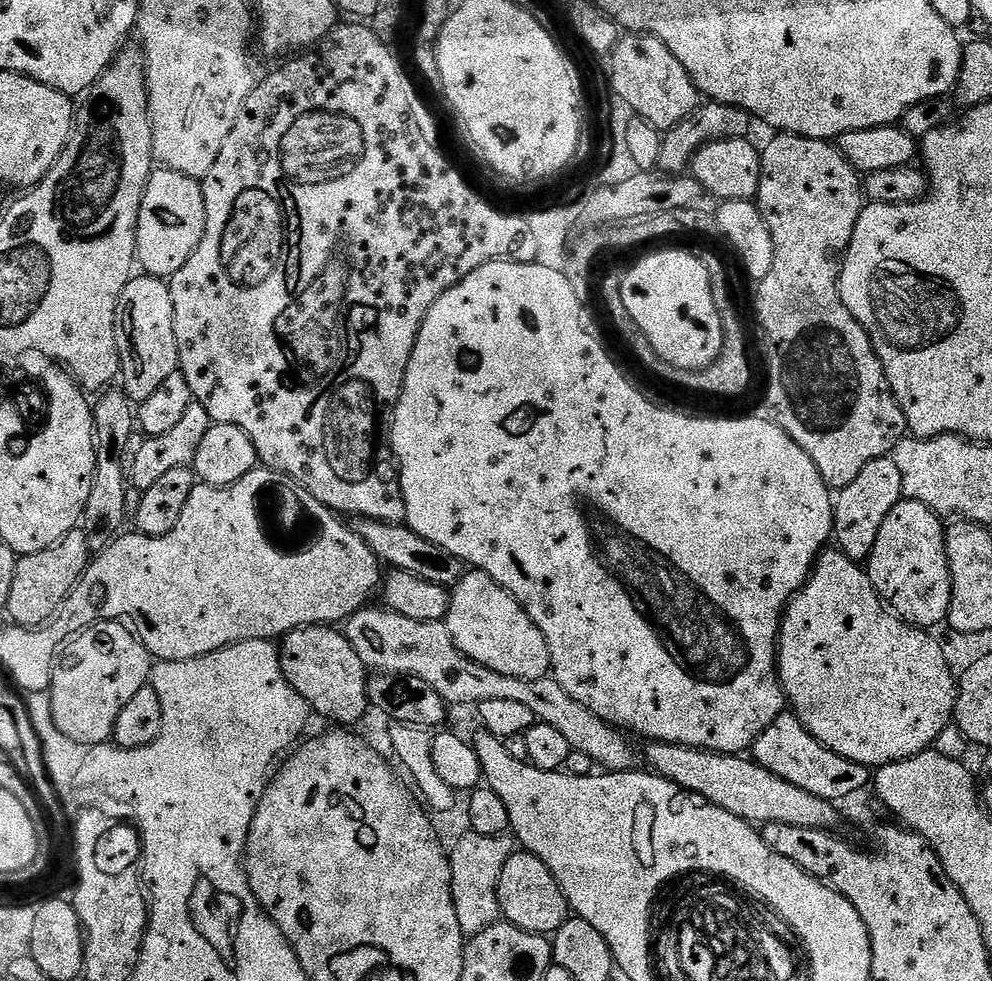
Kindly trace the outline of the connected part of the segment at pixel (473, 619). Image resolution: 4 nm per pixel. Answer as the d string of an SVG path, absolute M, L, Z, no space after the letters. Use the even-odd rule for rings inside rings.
M465 571L464 577L452 585L446 623L454 646L491 671L520 679L540 679L549 675L552 659L542 630L534 626L524 607L486 573Z

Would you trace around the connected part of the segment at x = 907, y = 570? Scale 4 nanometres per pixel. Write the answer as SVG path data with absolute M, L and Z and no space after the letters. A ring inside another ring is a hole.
M902 498L894 510L886 514L886 522L882 522L882 530L878 530L878 542L874 542L874 550L866 561L868 577L881 600L901 620L915 628L932 630L935 624L943 625L948 619L948 607L952 601L952 575L946 558L945 531L945 521L934 510L928 509L922 502Z

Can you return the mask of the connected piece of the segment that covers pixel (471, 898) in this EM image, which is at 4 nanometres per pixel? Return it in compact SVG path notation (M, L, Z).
M469 831L467 835L457 842L456 849L451 849L450 859L454 914L458 914L458 926L462 926L465 937L471 938L501 919L498 878L502 878L502 866L513 854L514 840L508 834L483 836Z

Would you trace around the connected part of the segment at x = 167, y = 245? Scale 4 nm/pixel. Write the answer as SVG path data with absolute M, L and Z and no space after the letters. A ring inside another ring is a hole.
M166 167L153 171L142 198L142 206L136 223L136 259L139 267L149 276L171 278L175 272L182 270L194 254L198 242L202 242L202 234L206 230L206 202L201 181L191 180L177 172L171 172Z

